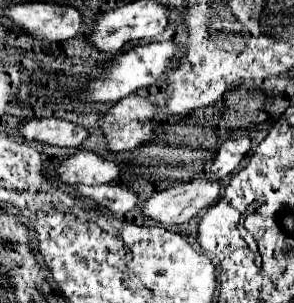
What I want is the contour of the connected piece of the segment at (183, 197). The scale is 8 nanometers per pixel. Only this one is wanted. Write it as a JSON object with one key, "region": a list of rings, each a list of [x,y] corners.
{"region":[[[193,179],[189,183],[175,183],[157,191],[145,205],[143,213],[163,225],[181,225],[193,219],[199,211],[217,203],[221,183],[213,179]]]}

